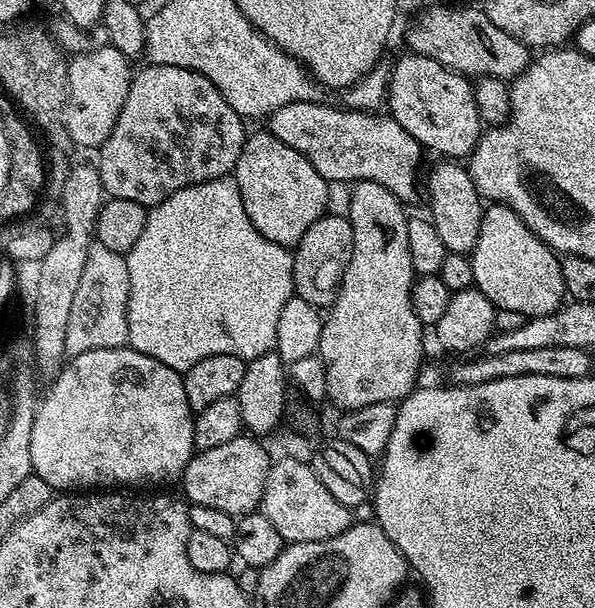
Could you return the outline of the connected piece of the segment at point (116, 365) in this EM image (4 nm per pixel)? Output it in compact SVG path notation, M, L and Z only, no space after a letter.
M124 345L117 348L91 349L87 353L79 353L70 358L60 371L56 372L49 392L37 404L33 412L31 425L31 461L32 474L43 477L47 485L51 485L57 493L77 493L82 489L157 489L160 483L180 480L186 465L193 460L195 448L193 446L193 421L195 413L187 401L187 389L182 372L171 369L171 365L163 365L163 361L155 361L155 357L147 357L147 353L139 353L133 347Z

